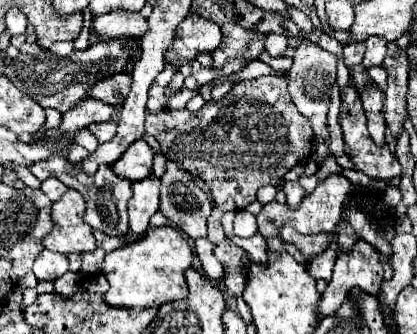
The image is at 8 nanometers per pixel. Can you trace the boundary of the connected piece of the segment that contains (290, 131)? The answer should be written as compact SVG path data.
M266 75L250 81L240 81L232 87L228 95L220 101L206 101L206 105L198 113L188 113L188 109L180 111L146 111L146 133L152 135L160 143L160 151L166 159L176 161L192 175L200 177L210 195L212 195L212 215L208 217L208 241L218 245L224 241L222 235L222 215L226 211L240 211L246 209L252 201L256 201L256 191L264 185L278 185L278 179L284 177L296 163L304 161L312 153L314 137L308 119L296 109L286 91L286 77Z

